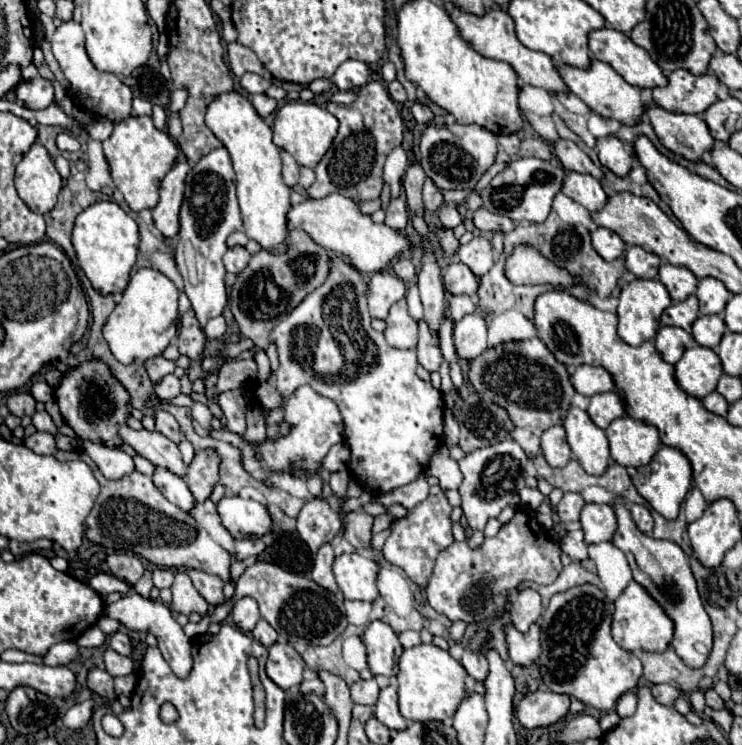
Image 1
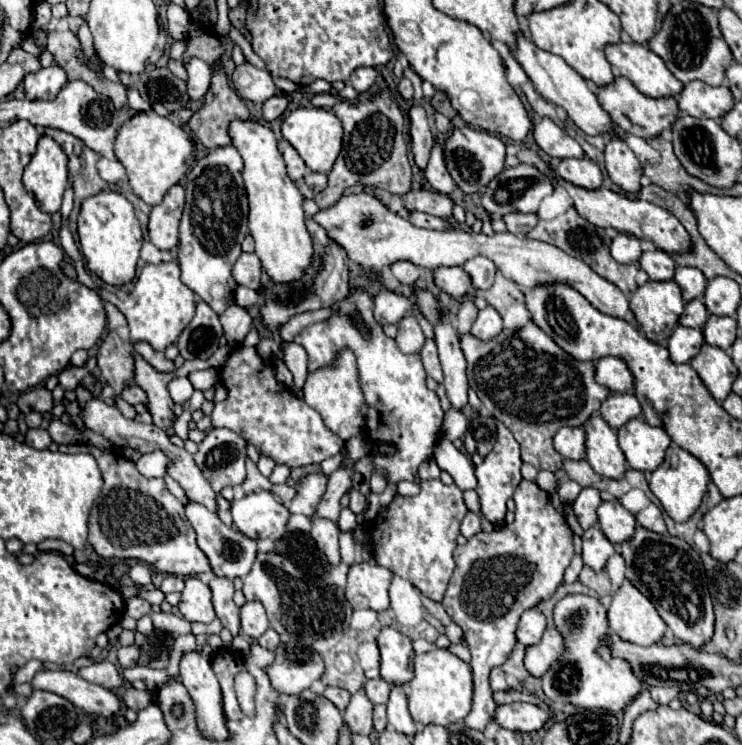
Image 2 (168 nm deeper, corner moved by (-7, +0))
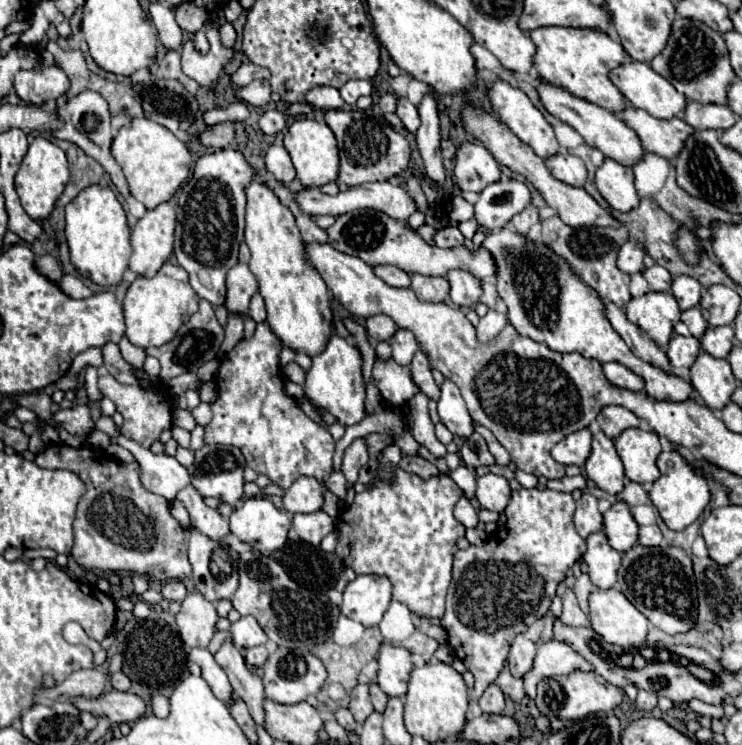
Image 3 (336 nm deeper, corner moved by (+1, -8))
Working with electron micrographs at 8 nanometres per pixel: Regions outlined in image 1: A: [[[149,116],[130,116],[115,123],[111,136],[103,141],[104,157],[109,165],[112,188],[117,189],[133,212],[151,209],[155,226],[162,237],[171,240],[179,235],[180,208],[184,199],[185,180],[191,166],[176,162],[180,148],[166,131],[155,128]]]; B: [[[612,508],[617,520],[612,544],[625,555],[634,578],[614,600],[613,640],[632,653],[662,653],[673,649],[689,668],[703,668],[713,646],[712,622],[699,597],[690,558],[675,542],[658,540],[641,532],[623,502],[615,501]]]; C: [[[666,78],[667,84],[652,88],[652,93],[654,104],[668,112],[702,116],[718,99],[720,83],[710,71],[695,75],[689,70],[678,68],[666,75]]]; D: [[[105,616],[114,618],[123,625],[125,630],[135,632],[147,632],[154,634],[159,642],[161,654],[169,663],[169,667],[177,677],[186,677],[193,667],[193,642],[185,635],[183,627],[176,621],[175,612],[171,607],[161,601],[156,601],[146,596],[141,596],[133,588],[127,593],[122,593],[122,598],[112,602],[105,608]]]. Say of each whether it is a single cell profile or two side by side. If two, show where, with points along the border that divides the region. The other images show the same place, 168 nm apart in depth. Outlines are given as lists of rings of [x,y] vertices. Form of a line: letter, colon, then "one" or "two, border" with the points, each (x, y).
A: two, border (176, 162), (161, 178), (159, 199), (152, 209)
B: two, border (633, 581), (637, 581), (644, 588), (674, 624), (670, 648)
C: one
D: one

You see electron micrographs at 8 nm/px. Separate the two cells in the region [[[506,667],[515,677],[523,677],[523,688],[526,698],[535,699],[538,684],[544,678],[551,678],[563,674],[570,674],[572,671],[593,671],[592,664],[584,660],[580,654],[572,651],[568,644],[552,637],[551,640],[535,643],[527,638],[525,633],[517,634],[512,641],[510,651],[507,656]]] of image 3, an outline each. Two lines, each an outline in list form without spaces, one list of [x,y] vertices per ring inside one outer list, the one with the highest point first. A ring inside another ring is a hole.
[[[525,633],[517,634],[512,641],[506,667],[510,669],[513,676],[523,677],[532,669],[536,653],[537,643],[528,639]]]
[[[556,637],[537,643],[537,653],[532,669],[523,676],[526,698],[535,699],[538,684],[544,678],[570,674],[576,670],[593,671],[593,667],[580,654],[572,651],[568,644],[557,640]]]

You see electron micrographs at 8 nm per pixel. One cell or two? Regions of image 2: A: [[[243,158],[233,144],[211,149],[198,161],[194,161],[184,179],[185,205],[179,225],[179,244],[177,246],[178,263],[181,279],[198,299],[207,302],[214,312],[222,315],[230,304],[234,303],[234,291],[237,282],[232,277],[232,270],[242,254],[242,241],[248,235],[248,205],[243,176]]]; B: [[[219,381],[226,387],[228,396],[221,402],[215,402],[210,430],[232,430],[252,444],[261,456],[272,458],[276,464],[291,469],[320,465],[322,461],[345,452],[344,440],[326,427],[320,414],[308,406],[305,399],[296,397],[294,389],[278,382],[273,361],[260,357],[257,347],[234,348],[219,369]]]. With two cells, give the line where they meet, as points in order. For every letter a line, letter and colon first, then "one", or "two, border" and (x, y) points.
A: one
B: one

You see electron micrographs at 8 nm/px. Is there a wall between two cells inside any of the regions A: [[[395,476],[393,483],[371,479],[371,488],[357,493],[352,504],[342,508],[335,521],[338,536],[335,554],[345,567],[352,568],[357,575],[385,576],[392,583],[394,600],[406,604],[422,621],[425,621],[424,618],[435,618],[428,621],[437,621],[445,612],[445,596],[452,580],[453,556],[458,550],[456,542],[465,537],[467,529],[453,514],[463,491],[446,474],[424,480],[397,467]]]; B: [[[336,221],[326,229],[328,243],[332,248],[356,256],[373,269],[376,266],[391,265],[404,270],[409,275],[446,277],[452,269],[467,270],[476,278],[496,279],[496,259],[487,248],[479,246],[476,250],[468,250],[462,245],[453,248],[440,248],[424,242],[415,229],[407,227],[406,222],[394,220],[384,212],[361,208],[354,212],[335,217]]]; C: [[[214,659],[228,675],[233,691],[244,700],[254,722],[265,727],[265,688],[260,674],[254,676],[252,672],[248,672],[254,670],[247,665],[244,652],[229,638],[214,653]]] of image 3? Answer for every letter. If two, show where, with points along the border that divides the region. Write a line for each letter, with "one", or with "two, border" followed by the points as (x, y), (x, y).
A: one
B: one
C: one

